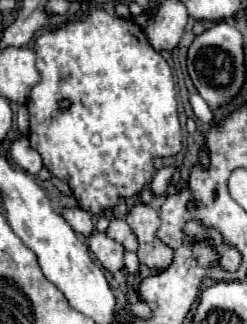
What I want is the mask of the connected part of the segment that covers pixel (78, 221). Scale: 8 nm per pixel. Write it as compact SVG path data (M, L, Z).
M65 208L65 210L63 210L63 218L65 218L65 220L69 222L69 226L71 226L77 234L81 234L81 236L89 236L89 234L95 230L91 214L85 212L85 210L81 210L81 208Z

